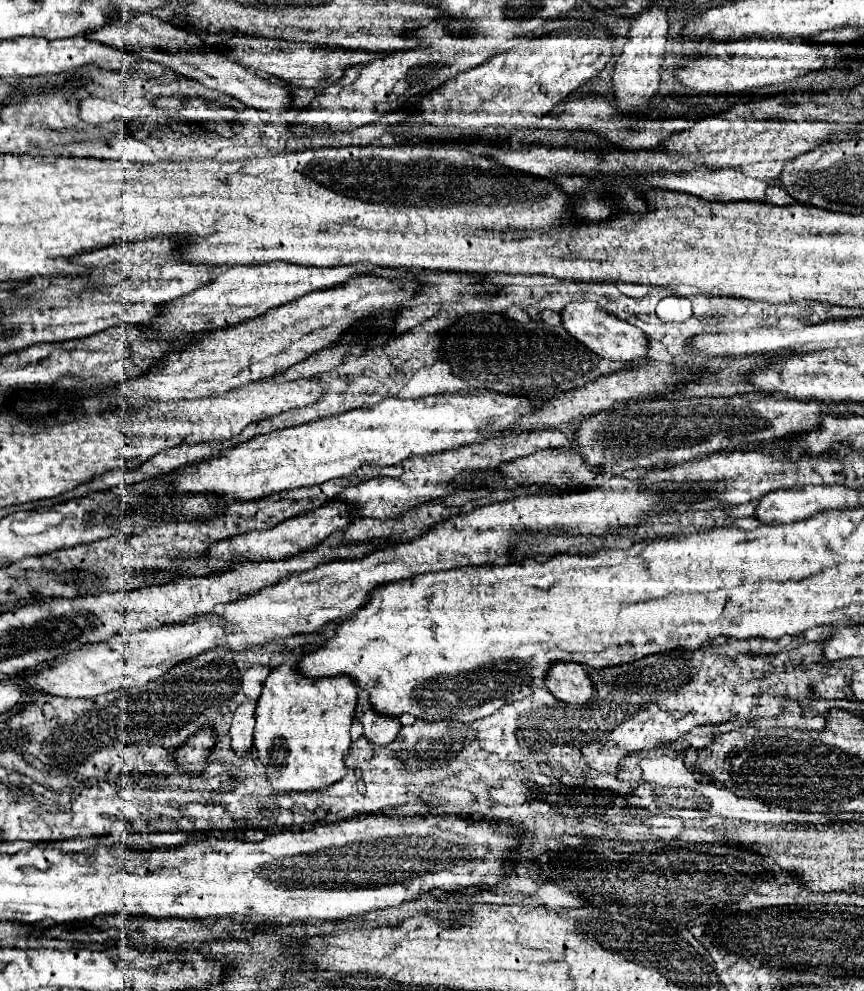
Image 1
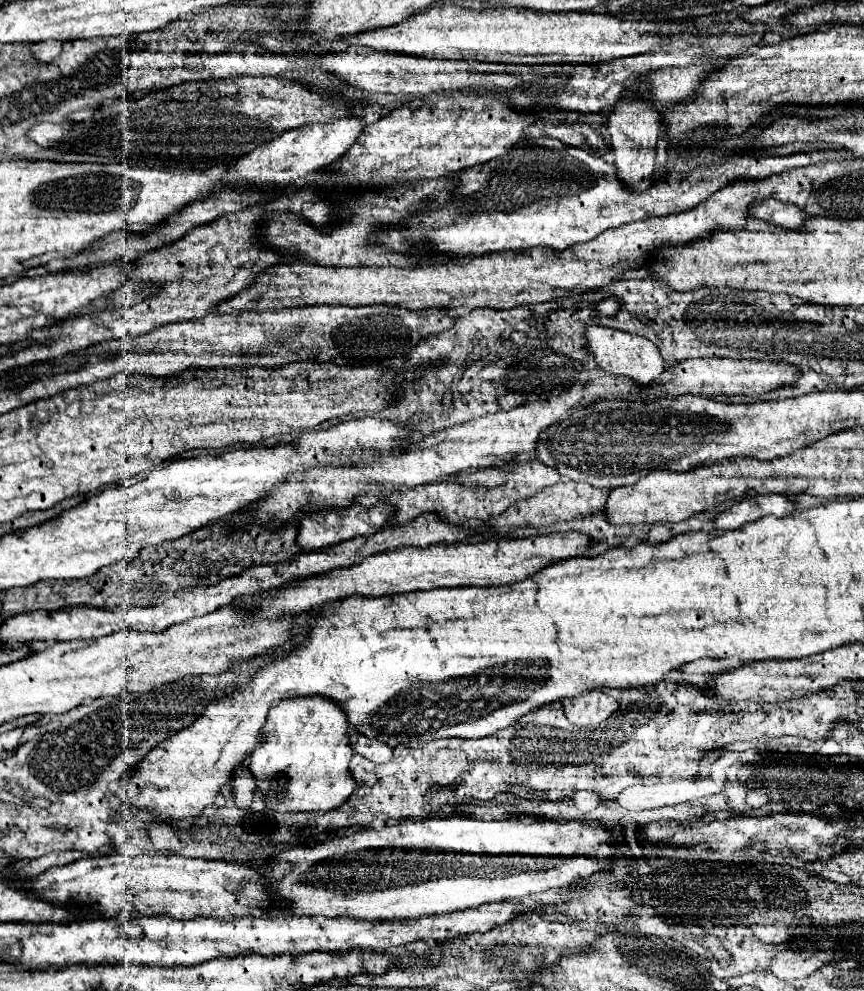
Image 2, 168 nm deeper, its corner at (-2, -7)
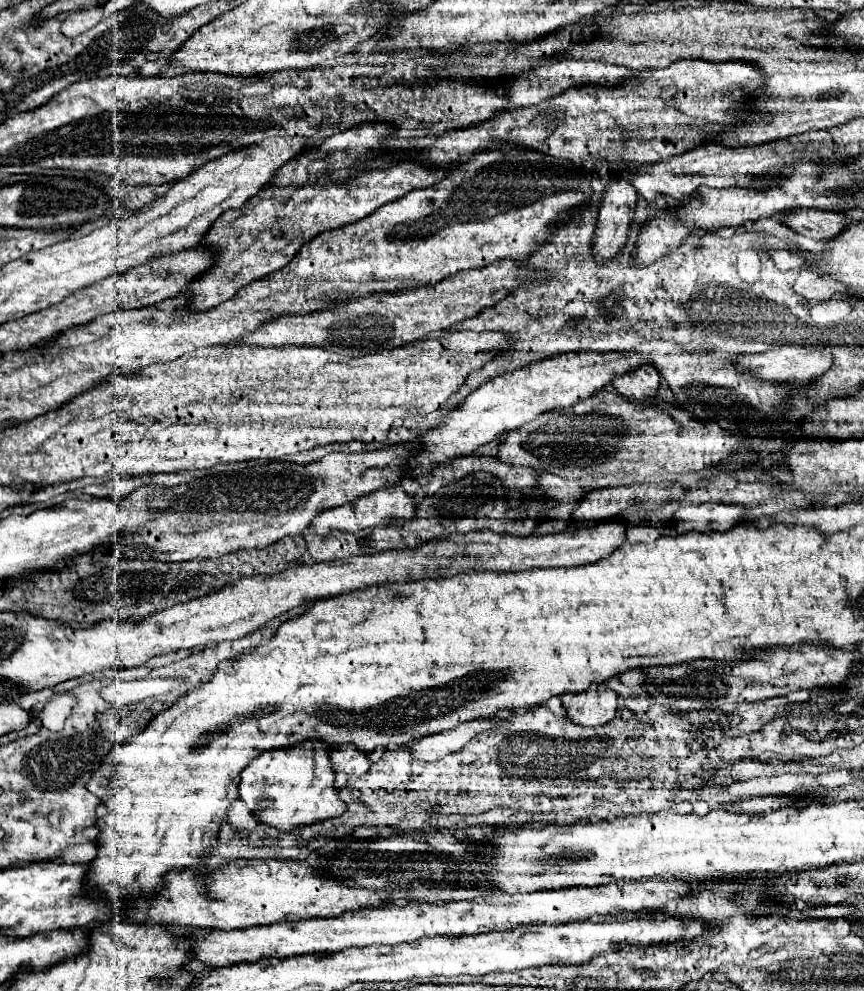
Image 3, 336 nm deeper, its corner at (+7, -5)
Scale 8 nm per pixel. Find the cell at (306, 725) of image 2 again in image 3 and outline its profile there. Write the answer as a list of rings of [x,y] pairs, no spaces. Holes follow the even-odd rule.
[[[304,739],[292,747],[262,751],[242,771],[238,789],[240,799],[246,801],[256,817],[280,831],[292,831],[304,823],[338,817],[348,809],[334,787],[330,749],[320,739]]]

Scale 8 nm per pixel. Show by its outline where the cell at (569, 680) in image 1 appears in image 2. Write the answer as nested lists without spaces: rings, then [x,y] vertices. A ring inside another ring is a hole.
[[[589,691],[579,697],[563,699],[561,703],[567,719],[577,727],[599,727],[619,709],[619,703],[603,691]]]

